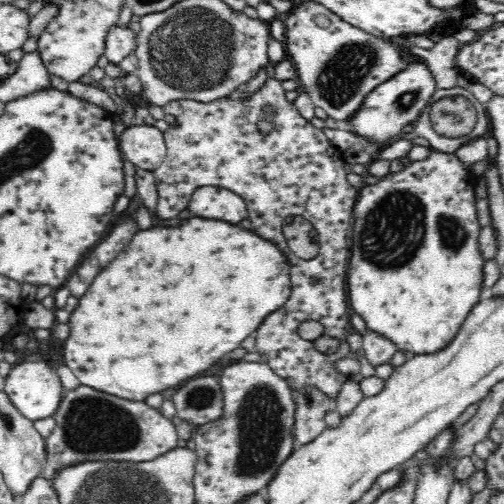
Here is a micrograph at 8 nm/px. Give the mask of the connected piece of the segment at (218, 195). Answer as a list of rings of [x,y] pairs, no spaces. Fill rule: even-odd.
[[[219,186],[197,188],[189,200],[188,208],[198,216],[218,218],[234,224],[249,216],[244,198],[228,188]]]

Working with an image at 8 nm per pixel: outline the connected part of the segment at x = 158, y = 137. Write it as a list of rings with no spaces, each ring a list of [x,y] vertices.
[[[132,125],[122,132],[119,141],[126,160],[140,170],[153,172],[166,159],[163,133],[154,126]]]

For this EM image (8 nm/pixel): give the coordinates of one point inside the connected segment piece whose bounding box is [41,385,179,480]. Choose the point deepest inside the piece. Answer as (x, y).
(90, 425)

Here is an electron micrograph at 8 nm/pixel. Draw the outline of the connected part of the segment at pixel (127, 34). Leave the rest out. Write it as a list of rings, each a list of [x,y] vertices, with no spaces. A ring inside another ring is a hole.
[[[115,24],[109,28],[105,38],[104,56],[112,63],[119,64],[123,58],[136,52],[139,44],[139,33],[130,25]]]

